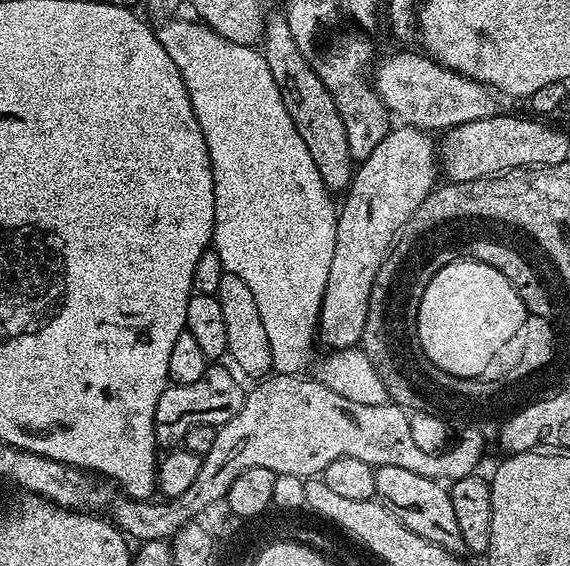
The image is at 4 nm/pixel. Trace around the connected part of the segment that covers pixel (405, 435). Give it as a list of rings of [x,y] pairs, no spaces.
[[[276,373],[263,378],[253,389],[247,390],[242,411],[234,415],[224,425],[219,426],[214,439],[214,447],[200,462],[198,479],[194,479],[194,487],[184,491],[182,495],[173,497],[168,505],[159,505],[156,499],[137,499],[127,495],[119,495],[112,501],[110,520],[125,537],[136,543],[148,541],[165,541],[176,536],[176,532],[190,521],[196,519],[215,501],[223,502],[228,496],[230,487],[242,471],[250,471],[250,467],[266,467],[282,475],[298,475],[305,479],[323,474],[334,459],[362,459],[362,463],[379,467],[402,467],[405,471],[414,471],[414,475],[426,475],[441,483],[451,483],[463,477],[473,476],[484,457],[484,433],[475,424],[456,424],[442,417],[423,414],[422,411],[411,410],[393,403],[367,405],[354,403],[354,399],[346,399],[346,395],[338,395],[330,387],[326,387],[319,379],[307,381],[304,375],[295,373]]]

